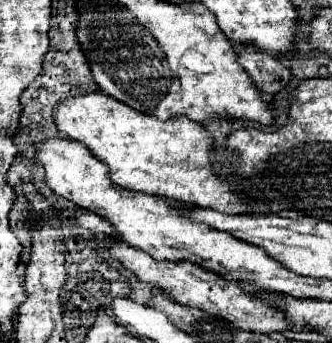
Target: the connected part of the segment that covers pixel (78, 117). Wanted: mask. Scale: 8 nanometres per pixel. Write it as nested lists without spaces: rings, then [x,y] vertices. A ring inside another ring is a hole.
[[[89,92],[67,96],[53,108],[53,122],[59,134],[83,142],[91,154],[109,168],[109,178],[123,188],[167,196],[183,204],[211,206],[219,212],[257,212],[241,202],[241,194],[217,178],[209,158],[213,140],[201,124],[177,116],[161,122],[159,118],[141,114],[123,102],[103,94]],[[205,168],[205,170],[201,170]]]

